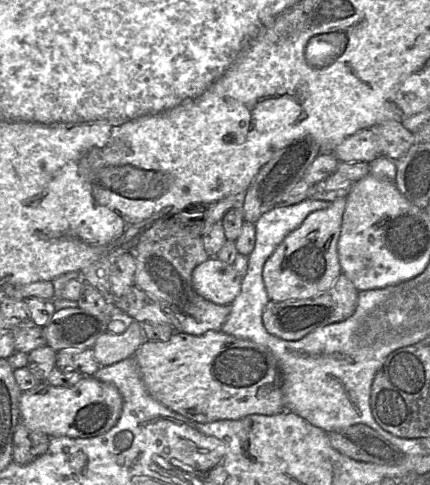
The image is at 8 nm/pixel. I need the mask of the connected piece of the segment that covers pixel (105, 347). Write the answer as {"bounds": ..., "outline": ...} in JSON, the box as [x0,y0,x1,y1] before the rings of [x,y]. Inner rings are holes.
{"bounds":[92,321,145,366],"outline":[[[130,321],[127,329],[121,334],[106,331],[99,336],[92,350],[100,366],[109,366],[133,357],[145,340],[142,324]]]}

